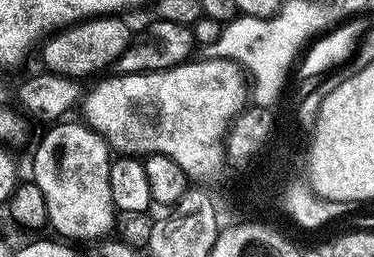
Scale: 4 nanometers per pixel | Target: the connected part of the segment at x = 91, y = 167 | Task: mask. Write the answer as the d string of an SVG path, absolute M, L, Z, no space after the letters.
M58 121L37 143L33 151L31 182L39 185L47 201L49 227L57 230L62 240L93 239L100 241L115 227L115 208L111 201L109 165L111 148L105 136L93 130L88 123Z

